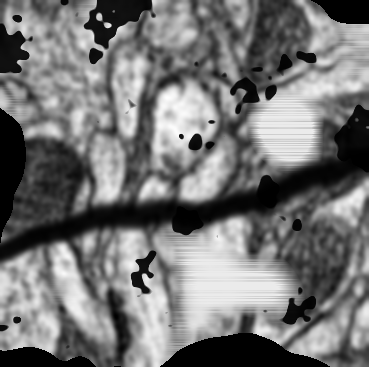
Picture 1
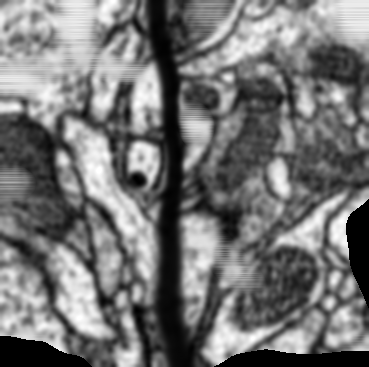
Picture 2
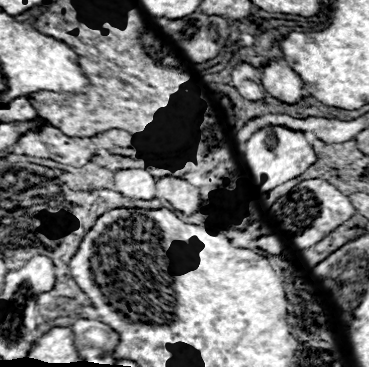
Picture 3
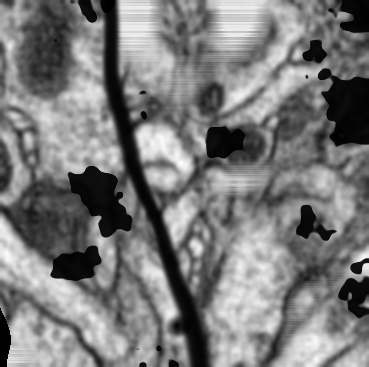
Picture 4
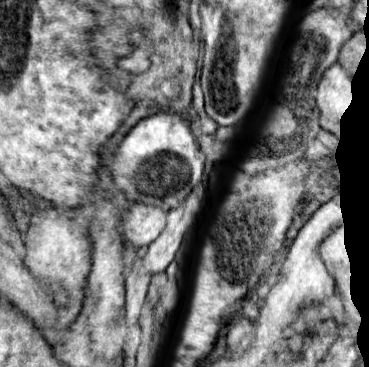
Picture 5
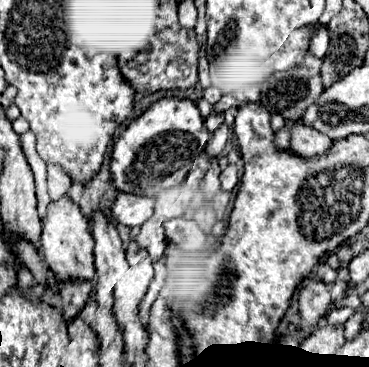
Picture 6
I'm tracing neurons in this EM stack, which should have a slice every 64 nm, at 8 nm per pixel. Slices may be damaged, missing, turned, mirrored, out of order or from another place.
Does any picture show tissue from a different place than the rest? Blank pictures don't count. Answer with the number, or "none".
3

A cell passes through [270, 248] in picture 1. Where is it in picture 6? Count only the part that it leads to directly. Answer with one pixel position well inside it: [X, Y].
[315, 300]

